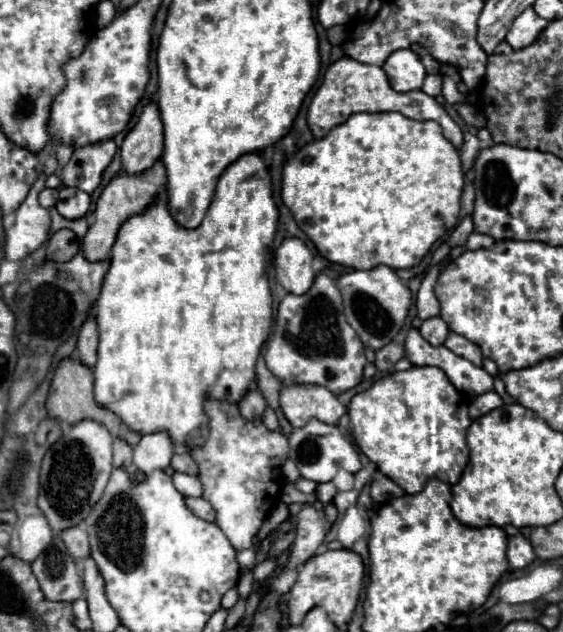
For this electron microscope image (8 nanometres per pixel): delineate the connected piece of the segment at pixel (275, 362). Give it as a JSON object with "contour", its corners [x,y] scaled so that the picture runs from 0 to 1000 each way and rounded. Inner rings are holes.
{"contour":[[[567,430],[549,462],[535,468],[510,465],[496,481],[485,528],[471,554],[471,574],[503,611],[560,608],[577,611],[599,627],[641,604],[652,576],[648,551],[634,525],[616,513],[606,465],[584,437]]]}

